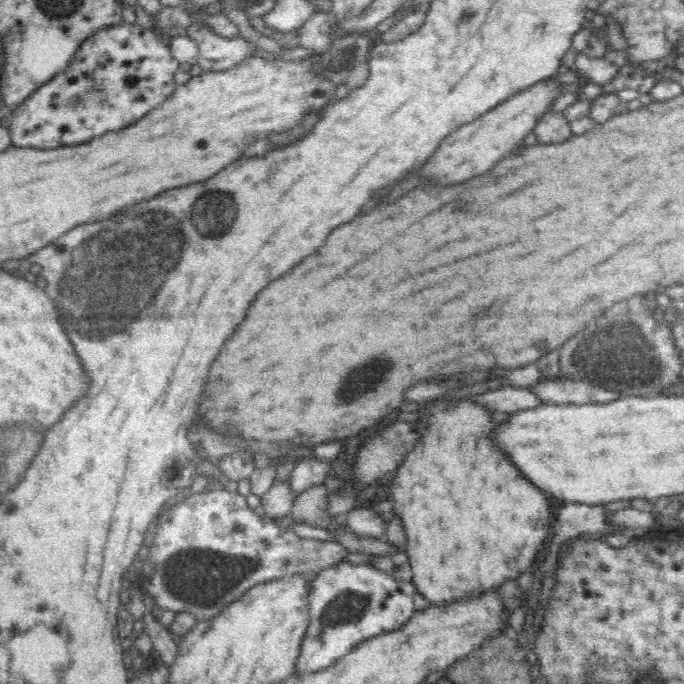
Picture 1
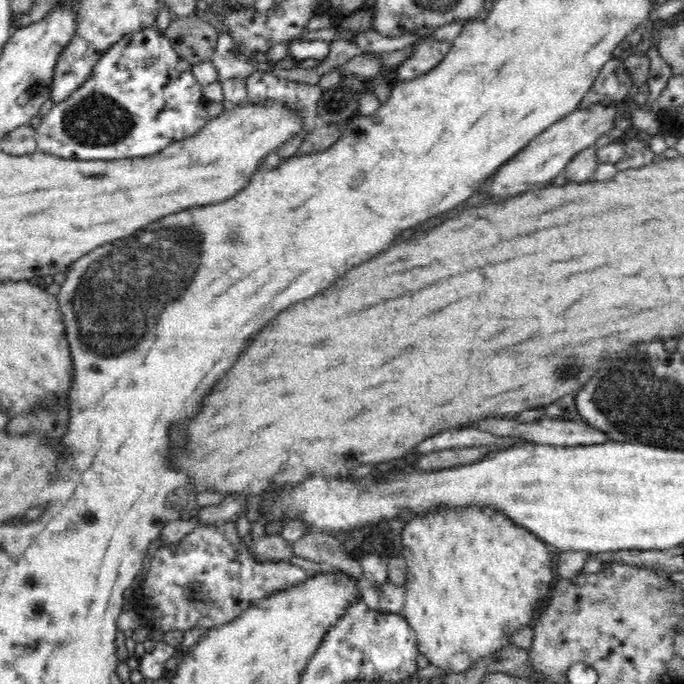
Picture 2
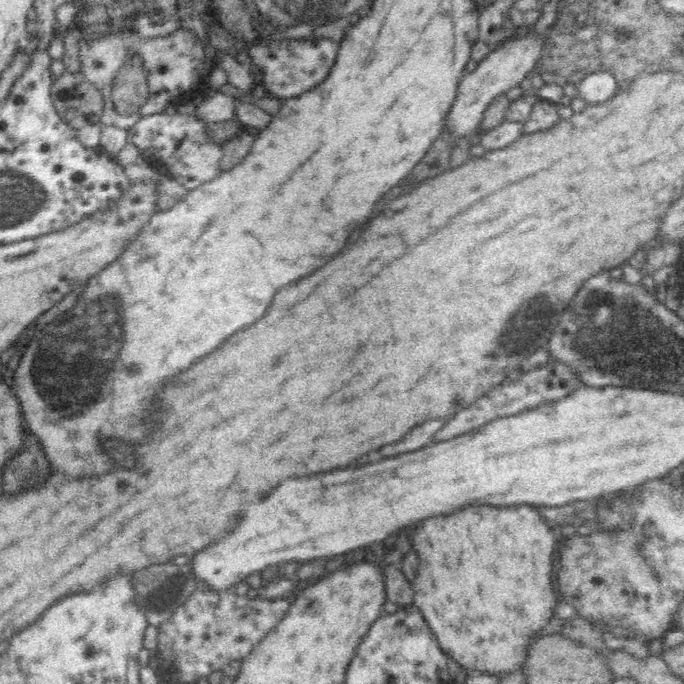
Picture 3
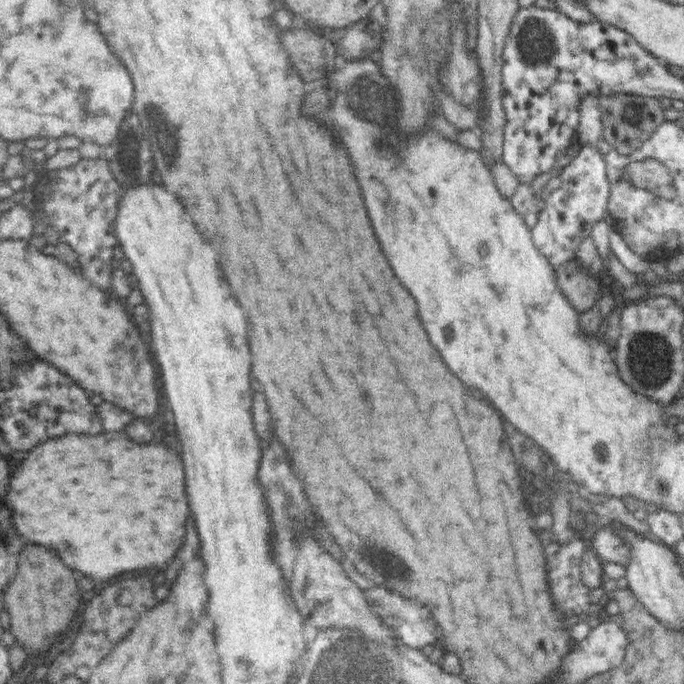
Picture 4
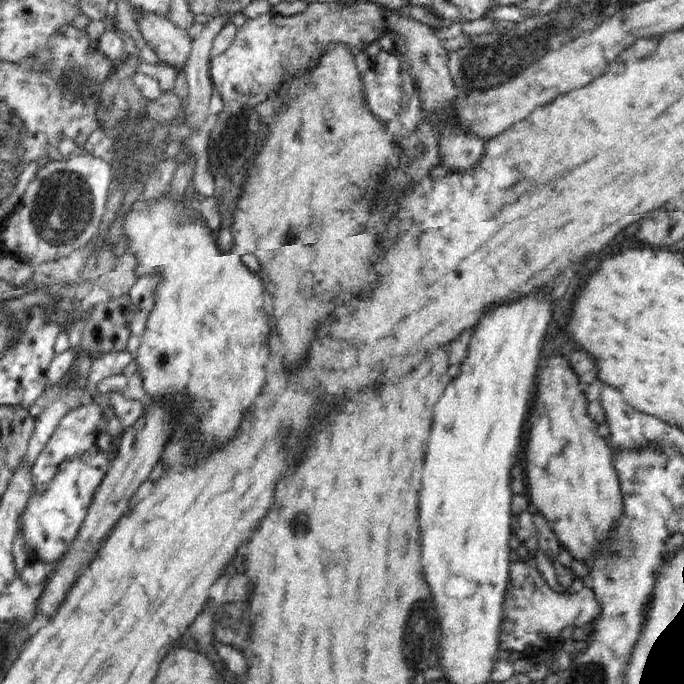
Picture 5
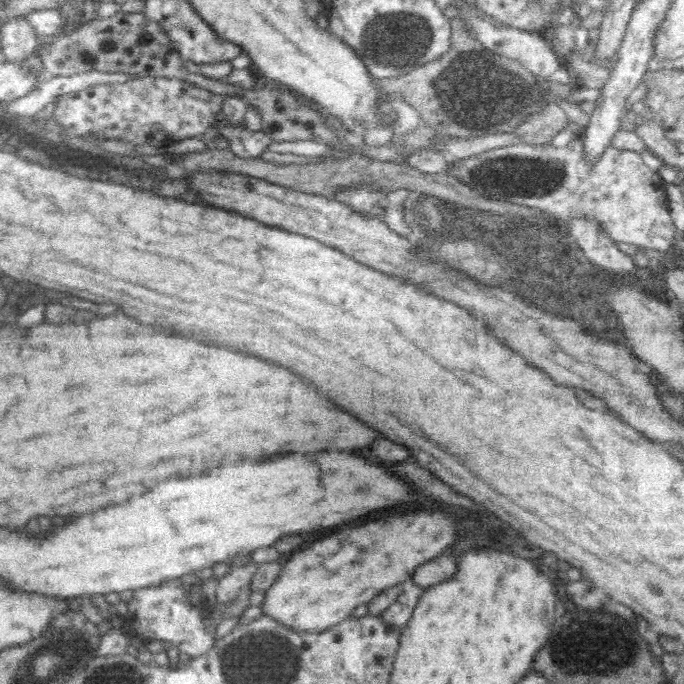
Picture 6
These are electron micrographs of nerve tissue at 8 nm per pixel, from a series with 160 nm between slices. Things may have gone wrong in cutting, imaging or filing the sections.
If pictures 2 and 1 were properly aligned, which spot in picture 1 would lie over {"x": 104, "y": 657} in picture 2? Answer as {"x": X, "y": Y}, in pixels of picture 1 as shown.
{"x": 108, "y": 643}

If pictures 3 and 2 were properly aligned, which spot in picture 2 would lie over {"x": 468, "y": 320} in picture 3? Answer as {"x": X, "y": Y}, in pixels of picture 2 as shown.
{"x": 516, "y": 350}

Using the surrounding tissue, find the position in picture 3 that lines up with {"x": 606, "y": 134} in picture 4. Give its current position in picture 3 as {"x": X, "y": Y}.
{"x": 89, "y": 128}

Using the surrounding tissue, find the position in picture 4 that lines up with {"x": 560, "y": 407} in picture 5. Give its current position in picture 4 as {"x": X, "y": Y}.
{"x": 133, "y": 399}

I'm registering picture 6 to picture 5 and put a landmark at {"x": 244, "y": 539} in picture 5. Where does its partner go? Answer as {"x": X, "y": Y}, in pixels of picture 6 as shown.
{"x": 140, "y": 306}

